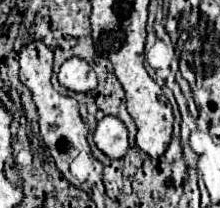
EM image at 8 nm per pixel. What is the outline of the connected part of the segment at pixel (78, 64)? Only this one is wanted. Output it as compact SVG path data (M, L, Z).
M70 58L62 64L58 72L58 80L64 88L72 92L90 92L96 88L96 74L82 58Z

